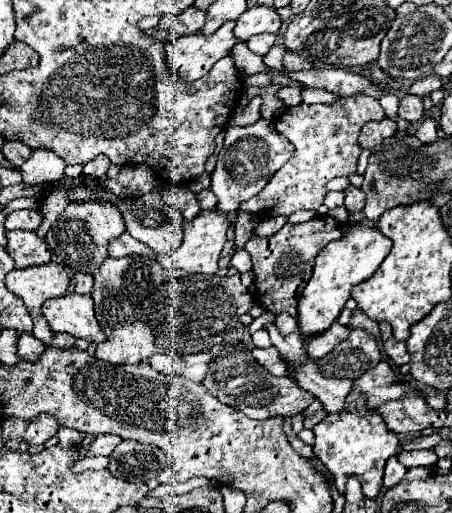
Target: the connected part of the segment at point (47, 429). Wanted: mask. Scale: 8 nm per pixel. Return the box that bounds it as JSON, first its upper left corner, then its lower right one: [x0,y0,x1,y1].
[24,412,60,444]

